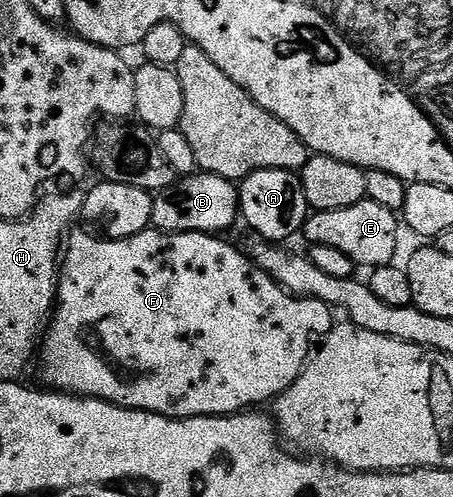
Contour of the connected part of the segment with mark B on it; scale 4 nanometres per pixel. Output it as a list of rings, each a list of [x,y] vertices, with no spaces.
[[[196,173],[180,178],[175,186],[154,196],[155,208],[151,222],[154,230],[172,233],[227,233],[240,218],[239,189],[232,180],[206,173]]]

